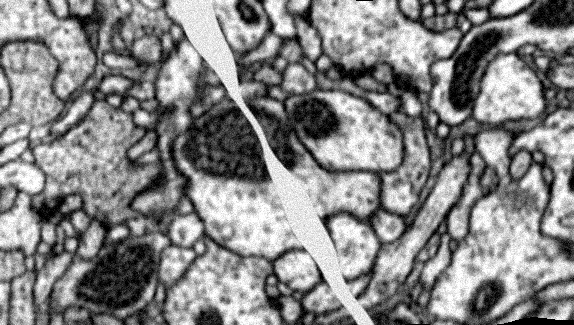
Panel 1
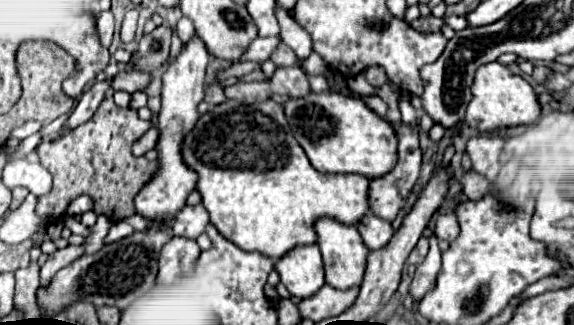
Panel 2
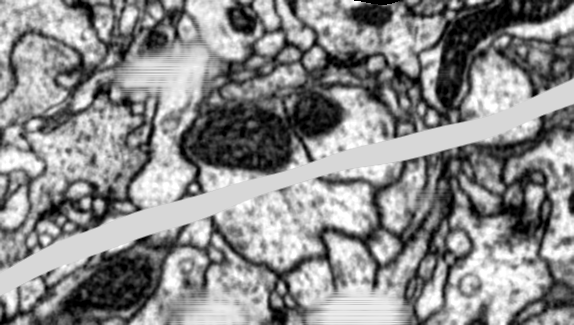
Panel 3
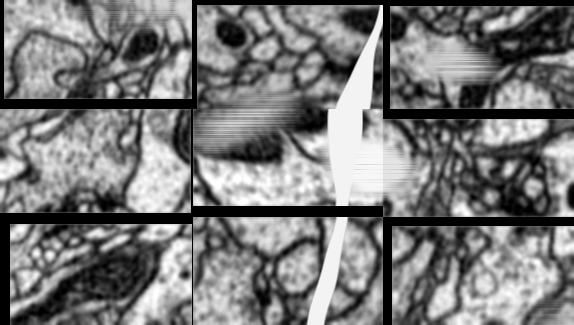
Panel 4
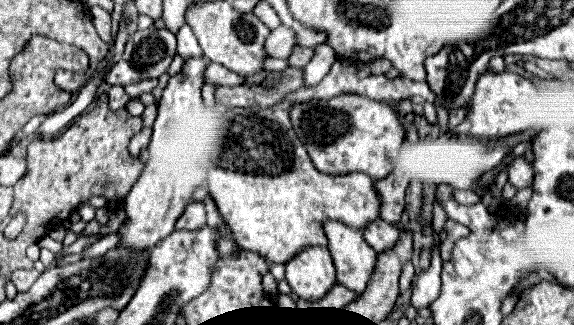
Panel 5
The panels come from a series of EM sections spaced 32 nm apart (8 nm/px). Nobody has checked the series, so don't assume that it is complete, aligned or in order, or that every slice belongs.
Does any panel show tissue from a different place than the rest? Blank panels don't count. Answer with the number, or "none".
none

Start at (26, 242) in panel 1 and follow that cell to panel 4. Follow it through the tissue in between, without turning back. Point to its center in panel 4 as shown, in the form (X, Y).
(18, 232)

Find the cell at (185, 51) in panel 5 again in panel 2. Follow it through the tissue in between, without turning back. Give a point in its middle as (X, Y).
(185, 28)

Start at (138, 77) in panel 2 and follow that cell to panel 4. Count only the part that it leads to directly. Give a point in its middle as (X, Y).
(134, 77)

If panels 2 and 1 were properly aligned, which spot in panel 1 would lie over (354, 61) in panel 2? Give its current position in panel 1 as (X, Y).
(362, 60)

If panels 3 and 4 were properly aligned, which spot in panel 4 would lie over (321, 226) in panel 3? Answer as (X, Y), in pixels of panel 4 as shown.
(316, 197)

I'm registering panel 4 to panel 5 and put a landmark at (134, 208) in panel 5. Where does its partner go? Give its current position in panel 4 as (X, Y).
(130, 201)

